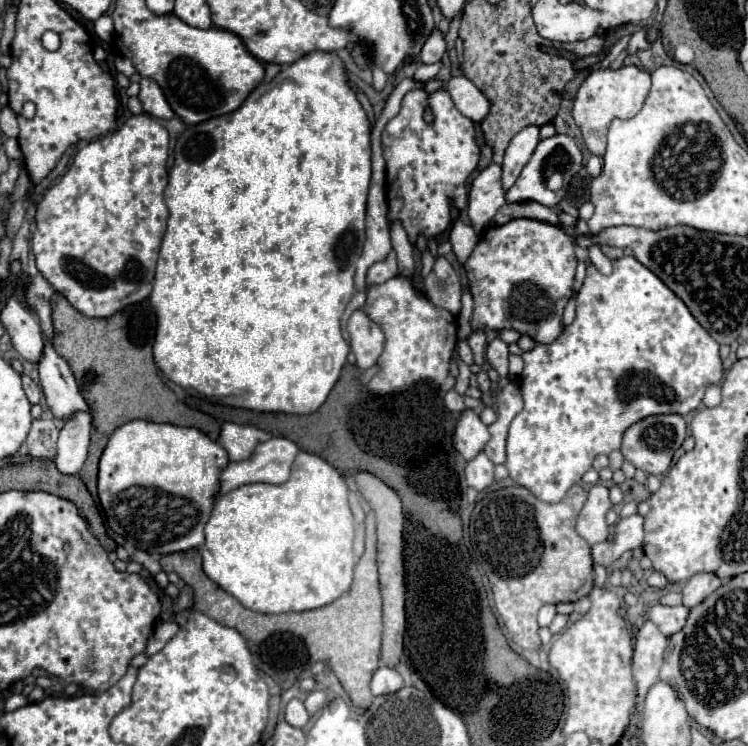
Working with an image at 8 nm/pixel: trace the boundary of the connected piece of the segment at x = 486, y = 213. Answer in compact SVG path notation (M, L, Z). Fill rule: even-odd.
M490 164L472 182L468 198L468 218L472 228L480 234L494 218L496 210L506 204L504 190L500 188L500 166Z

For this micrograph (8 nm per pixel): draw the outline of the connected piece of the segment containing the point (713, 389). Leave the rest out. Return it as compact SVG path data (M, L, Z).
M708 386L706 394L704 394L704 406L712 408L720 404L720 386Z

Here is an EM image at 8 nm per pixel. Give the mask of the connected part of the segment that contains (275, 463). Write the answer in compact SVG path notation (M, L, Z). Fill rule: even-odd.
M282 436L270 438L256 446L254 454L242 462L230 462L220 476L220 488L216 498L228 494L234 488L254 482L284 484L290 476L292 462L298 454L298 446Z

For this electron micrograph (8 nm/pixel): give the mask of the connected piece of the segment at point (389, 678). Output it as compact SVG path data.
M378 668L378 672L372 678L372 694L374 696L384 696L384 694L394 694L402 688L402 676L392 670L392 668Z

